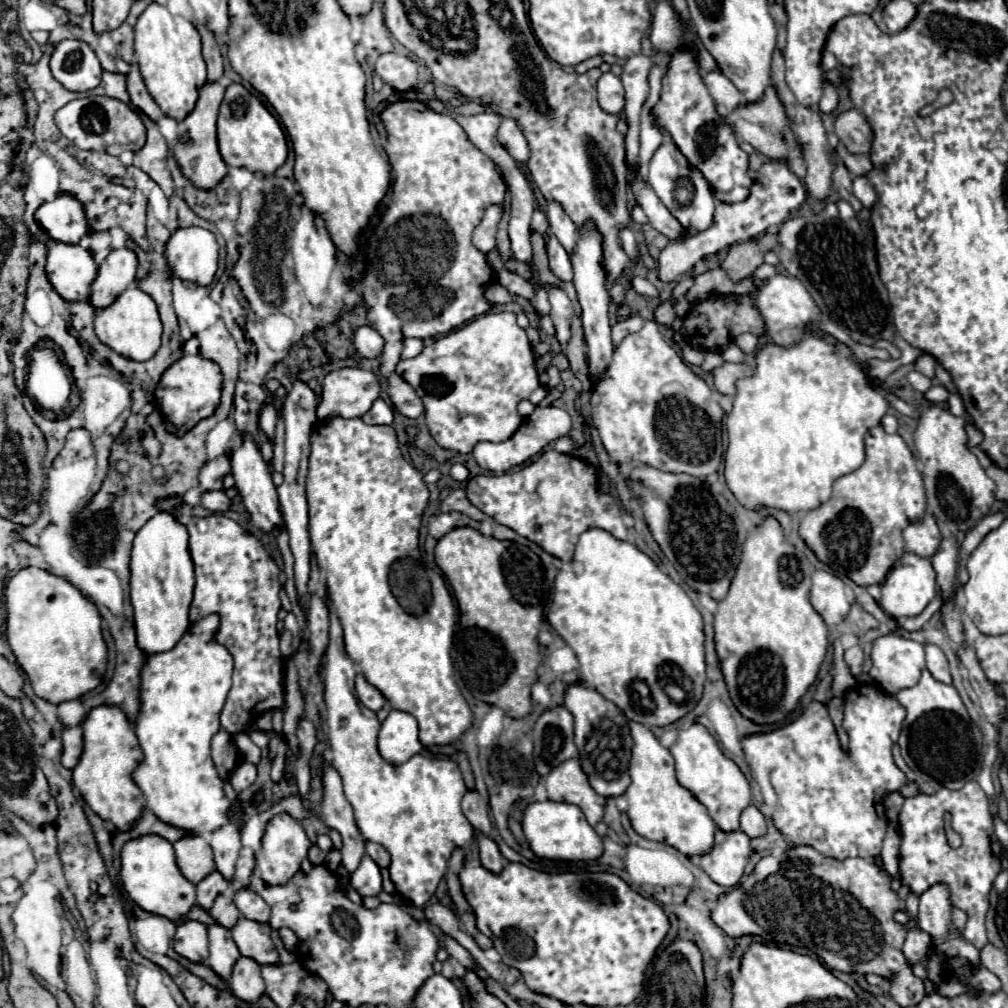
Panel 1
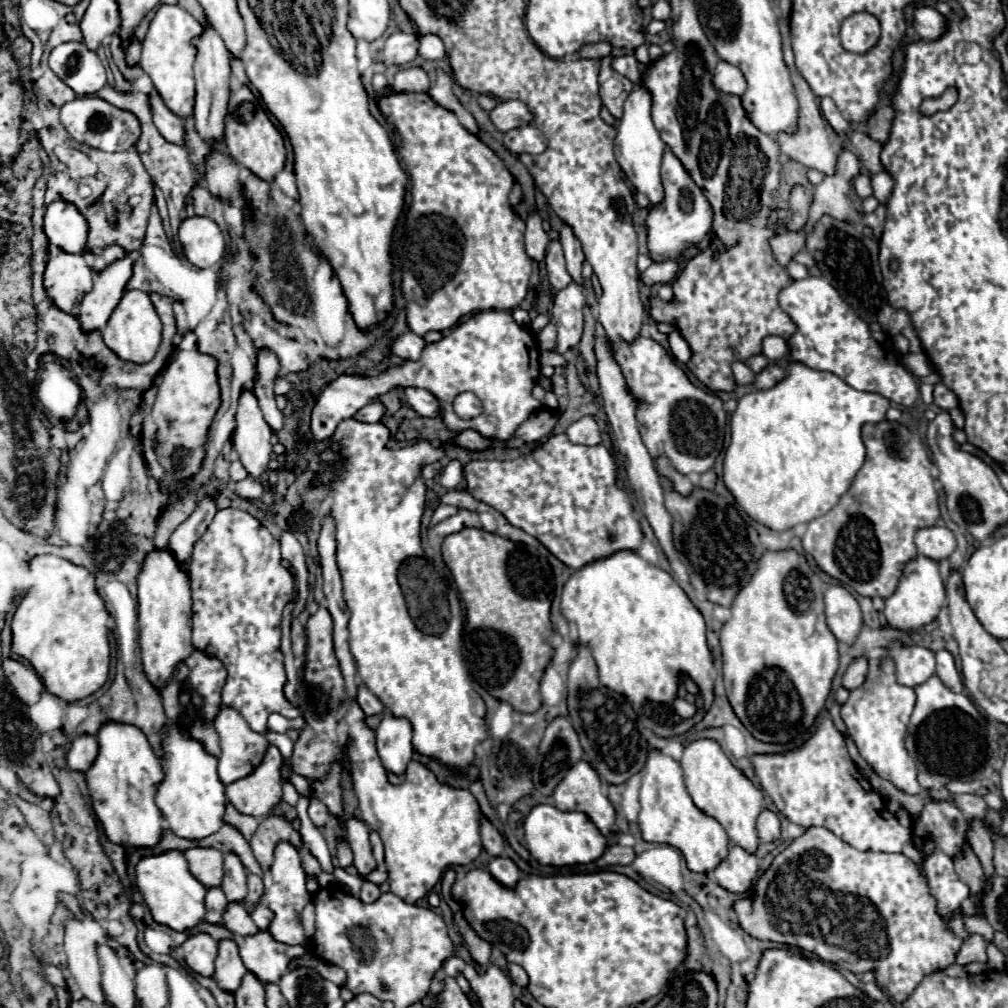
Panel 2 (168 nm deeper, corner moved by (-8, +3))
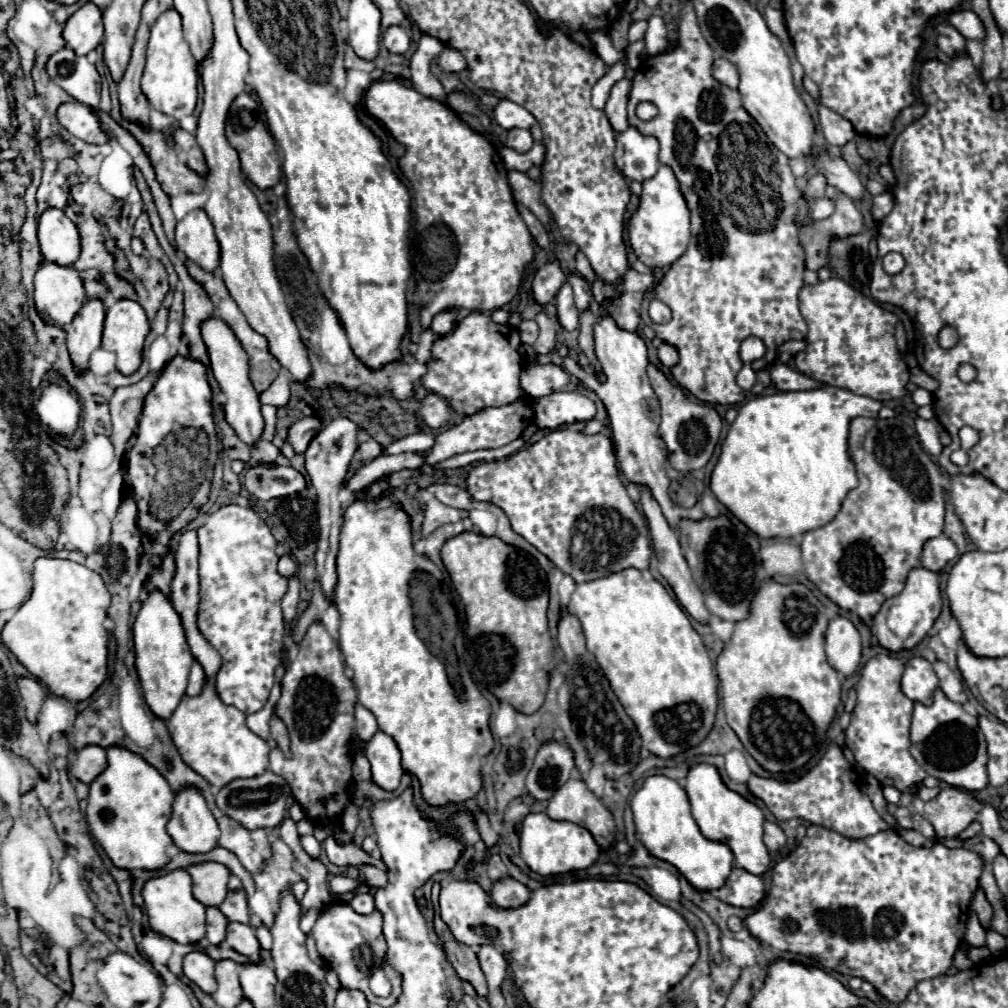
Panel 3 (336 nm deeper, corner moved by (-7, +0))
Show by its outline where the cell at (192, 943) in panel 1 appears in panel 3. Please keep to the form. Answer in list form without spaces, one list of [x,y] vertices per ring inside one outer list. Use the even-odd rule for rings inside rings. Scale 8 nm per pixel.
[[[190,951],[184,957],[184,975],[194,981],[204,993],[214,993],[214,959],[202,951]]]

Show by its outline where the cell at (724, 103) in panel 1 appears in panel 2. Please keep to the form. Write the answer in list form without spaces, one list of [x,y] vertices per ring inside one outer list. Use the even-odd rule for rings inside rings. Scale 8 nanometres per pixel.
[[[721,60],[713,74],[713,86],[725,94],[741,96],[745,92],[745,76],[737,66]]]

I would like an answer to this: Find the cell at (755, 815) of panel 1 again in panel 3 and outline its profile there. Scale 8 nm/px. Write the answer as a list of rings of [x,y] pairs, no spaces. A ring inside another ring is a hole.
[[[766,821],[764,823],[764,843],[766,843],[768,851],[778,851],[780,847],[784,847],[786,835],[784,835],[784,831],[776,823]]]

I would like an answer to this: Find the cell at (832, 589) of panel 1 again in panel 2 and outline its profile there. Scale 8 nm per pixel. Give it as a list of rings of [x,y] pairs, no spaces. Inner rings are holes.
[[[829,586],[825,590],[825,616],[839,644],[851,646],[857,640],[863,626],[861,608],[843,586]]]

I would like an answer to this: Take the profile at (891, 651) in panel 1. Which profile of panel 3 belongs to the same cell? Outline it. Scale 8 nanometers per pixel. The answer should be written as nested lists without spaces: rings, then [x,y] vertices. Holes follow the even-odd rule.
[[[924,657],[908,659],[902,675],[902,691],[912,701],[930,703],[934,689],[938,687],[938,677],[932,669],[932,663]]]

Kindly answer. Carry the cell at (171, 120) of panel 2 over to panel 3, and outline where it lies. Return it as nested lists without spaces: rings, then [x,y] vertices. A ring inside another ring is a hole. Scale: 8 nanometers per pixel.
[[[180,127],[174,129],[174,151],[183,163],[186,163],[190,169],[196,173],[206,173],[206,163],[200,145],[196,143],[196,137]]]

